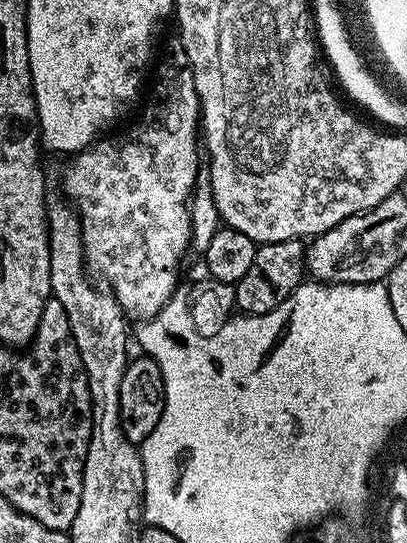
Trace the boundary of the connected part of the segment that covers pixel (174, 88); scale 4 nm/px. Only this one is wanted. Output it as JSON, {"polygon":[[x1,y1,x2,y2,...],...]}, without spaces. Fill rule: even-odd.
{"polygon":[[176,51,176,54,165,63,160,69,160,77,164,80,164,105,152,105,144,113,144,118,137,125,129,127,125,133,120,133,117,137,112,137,109,141,105,139,97,140,95,145,75,154,72,161,64,169,64,193,77,215,80,216,80,230,84,233,84,259,87,268,91,270,97,278,105,277,108,280,107,288,110,290,116,302,122,306,125,314,137,322,148,321,171,299,173,293,178,288,176,280,180,277,180,260,184,257,184,252,189,252,192,243,192,217,189,205,192,200,192,191,198,184,196,172,202,169,202,118,200,116,200,100,198,91,194,87,194,75,188,66,188,60,183,51]]}

